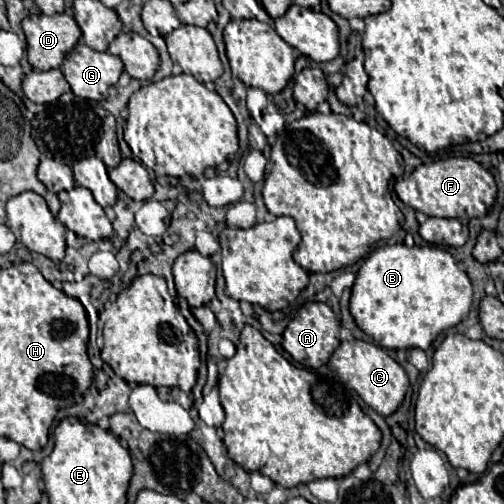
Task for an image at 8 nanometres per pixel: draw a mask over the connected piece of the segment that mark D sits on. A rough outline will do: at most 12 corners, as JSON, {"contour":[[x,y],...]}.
{"contour":[[66,13],[22,21],[28,63],[58,69],[82,37]]}

